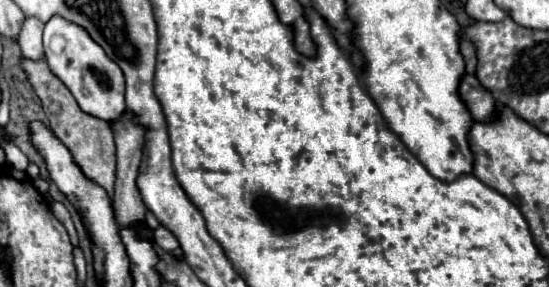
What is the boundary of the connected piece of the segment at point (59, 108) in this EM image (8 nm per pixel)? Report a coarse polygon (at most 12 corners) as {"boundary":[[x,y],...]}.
{"boundary":[[25,59],[51,131],[113,193],[111,127],[79,109],[43,61]]}

